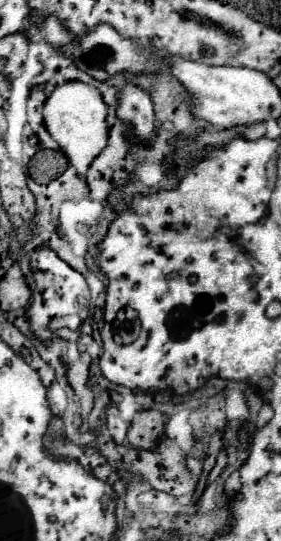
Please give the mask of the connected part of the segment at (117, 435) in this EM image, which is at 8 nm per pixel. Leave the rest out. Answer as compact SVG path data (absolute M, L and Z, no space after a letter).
M110 404L108 410L106 410L106 420L108 420L108 432L112 434L114 442L116 444L122 444L122 440L126 438L128 434L128 428L130 428L130 422L124 422L122 416L120 416L120 410L116 404Z

